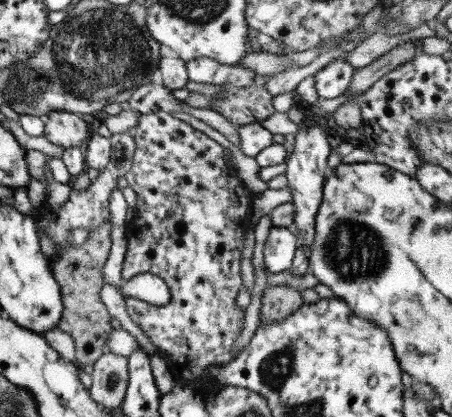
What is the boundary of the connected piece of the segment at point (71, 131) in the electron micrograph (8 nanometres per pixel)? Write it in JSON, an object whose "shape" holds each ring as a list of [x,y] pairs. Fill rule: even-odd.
{"shape":[[[63,110],[50,111],[45,115],[44,135],[51,143],[63,148],[80,147],[87,141],[92,126],[79,115]]]}

